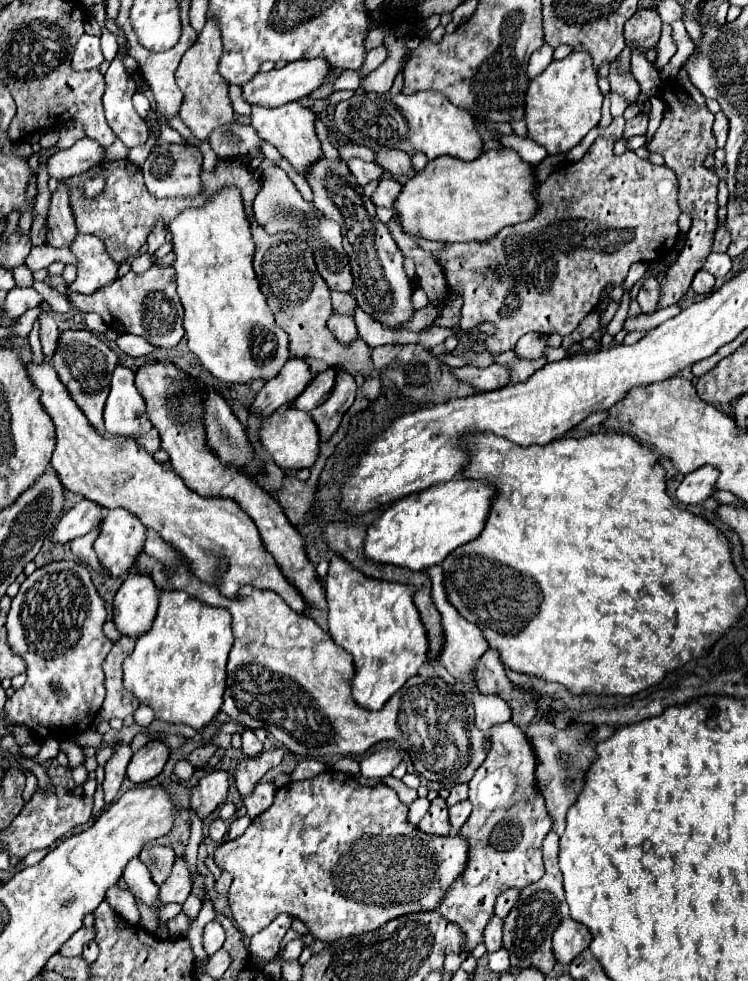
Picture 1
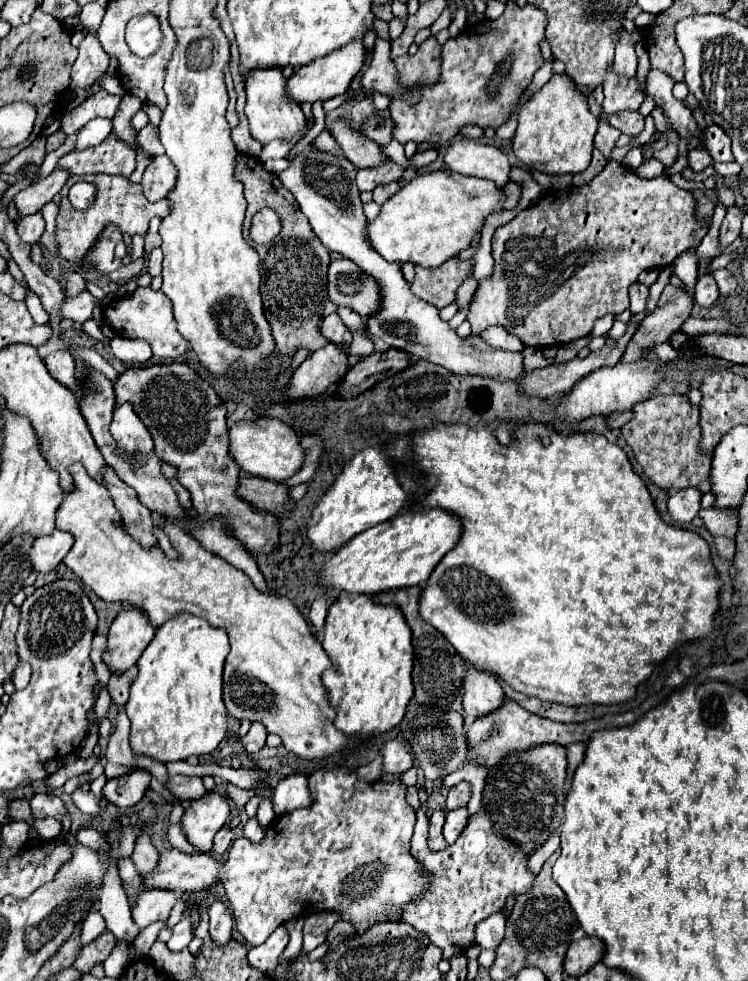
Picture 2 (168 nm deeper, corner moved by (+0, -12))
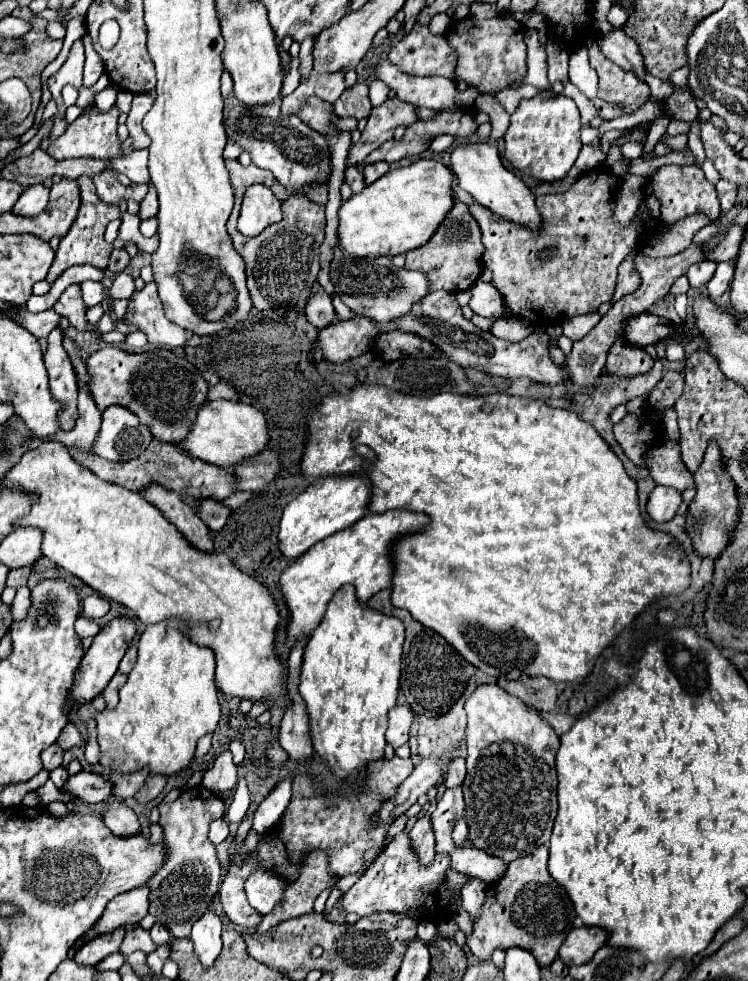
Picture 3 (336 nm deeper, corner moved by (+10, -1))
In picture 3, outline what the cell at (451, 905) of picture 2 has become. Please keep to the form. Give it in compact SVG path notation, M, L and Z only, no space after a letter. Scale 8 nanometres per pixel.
M402 831L390 845L384 847L384 853L374 859L374 863L360 877L360 881L342 895L342 907L348 913L358 913L360 917L382 911L404 913L424 909L424 917L432 921L448 919L450 905L456 901L464 881L470 879L468 875L450 869L448 863L450 861L446 857L436 857L432 865L422 865L410 847L408 833Z

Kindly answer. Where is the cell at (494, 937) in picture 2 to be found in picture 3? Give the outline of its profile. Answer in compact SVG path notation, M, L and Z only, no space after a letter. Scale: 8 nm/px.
M468 879L460 891L462 907L468 911L470 917L476 917L476 913L480 913L480 905L484 901L484 887L486 883L482 883L480 879Z

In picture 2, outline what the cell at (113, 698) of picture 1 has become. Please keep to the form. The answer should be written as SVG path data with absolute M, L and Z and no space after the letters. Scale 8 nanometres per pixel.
M132 666L128 668L126 672L118 672L118 674L112 674L110 682L108 682L108 692L112 696L112 702L120 708L124 708L124 704L128 702L128 688L134 680L134 676L138 674L138 668Z

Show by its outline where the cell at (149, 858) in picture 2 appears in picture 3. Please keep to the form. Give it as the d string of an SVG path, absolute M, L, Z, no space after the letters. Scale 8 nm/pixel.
M112 801L104 811L102 819L104 819L104 825L118 837L130 837L140 833L140 823L136 813L130 807L126 807L126 803L122 801Z

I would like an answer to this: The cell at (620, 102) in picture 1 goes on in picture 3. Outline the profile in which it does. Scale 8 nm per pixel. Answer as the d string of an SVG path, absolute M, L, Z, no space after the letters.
M594 35L588 39L588 55L590 65L596 69L600 79L598 83L600 99L604 99L610 105L620 105L626 115L638 111L650 99L650 87L644 81L636 79L632 71L624 71L616 63L600 55Z

